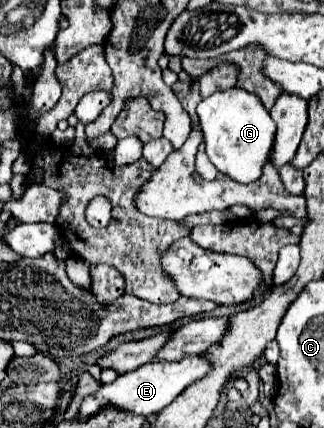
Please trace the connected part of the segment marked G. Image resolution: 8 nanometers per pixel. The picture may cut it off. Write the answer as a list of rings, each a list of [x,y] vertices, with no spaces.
[[[244,89],[216,91],[198,105],[198,117],[204,131],[206,153],[212,165],[236,183],[252,183],[262,175],[262,167],[270,161],[276,123],[264,109],[262,101]]]

